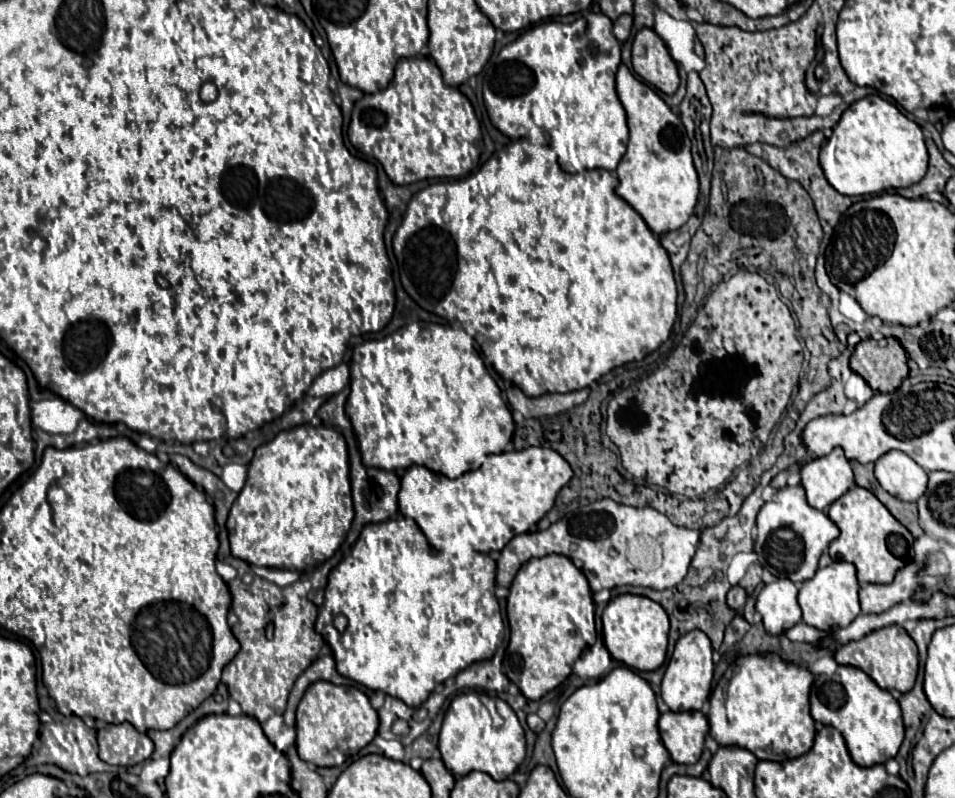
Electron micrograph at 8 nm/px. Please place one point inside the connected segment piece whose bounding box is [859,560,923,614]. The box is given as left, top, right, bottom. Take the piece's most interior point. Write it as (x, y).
(875, 598)

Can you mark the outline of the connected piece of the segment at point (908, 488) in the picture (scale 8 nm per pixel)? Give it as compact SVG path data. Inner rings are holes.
M891 450L875 462L875 478L891 496L903 502L915 502L927 490L925 470L899 450Z

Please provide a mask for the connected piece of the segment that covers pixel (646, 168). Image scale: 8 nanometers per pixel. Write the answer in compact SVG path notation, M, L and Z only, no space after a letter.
M620 64L617 71L617 96L627 112L629 128L627 152L615 170L619 178L617 194L641 214L653 232L665 234L677 230L693 214L699 194L699 180L685 126L663 98L637 80L625 64Z

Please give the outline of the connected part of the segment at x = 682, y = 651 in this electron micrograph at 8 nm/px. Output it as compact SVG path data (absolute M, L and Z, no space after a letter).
M701 630L687 632L677 640L673 656L667 664L667 670L661 682L661 698L673 712L701 710L703 704L707 702L711 694L711 680L713 680L713 668L715 668L711 654L713 654L711 640Z

